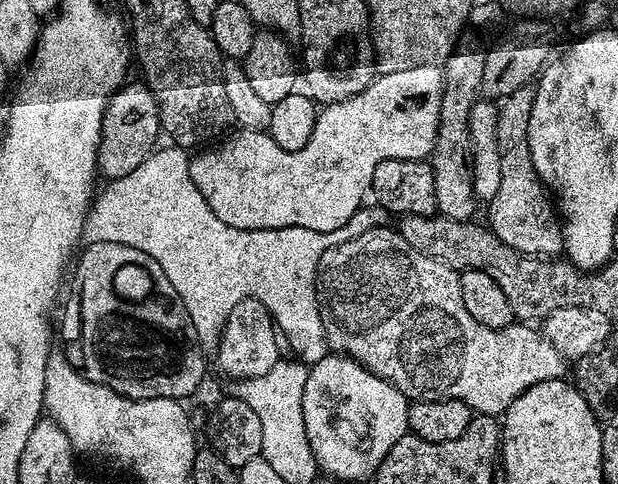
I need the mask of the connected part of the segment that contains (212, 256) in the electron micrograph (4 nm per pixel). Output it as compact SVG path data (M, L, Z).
M161 146L150 152L146 160L131 170L131 174L109 180L106 188L94 195L89 215L85 218L84 239L135 246L135 250L143 250L143 254L155 258L155 262L163 266L163 274L167 274L171 286L175 286L175 294L179 294L191 318L191 326L195 326L197 341L206 349L216 349L225 319L239 302L257 300L268 308L278 331L285 335L292 353L302 363L314 364L323 359L328 355L329 347L318 306L317 267L322 254L337 245L338 237L306 228L239 230L235 226L227 226L227 222L215 218L215 210L211 210L203 194L199 194L199 186L191 182L190 153L180 146L168 147Z

